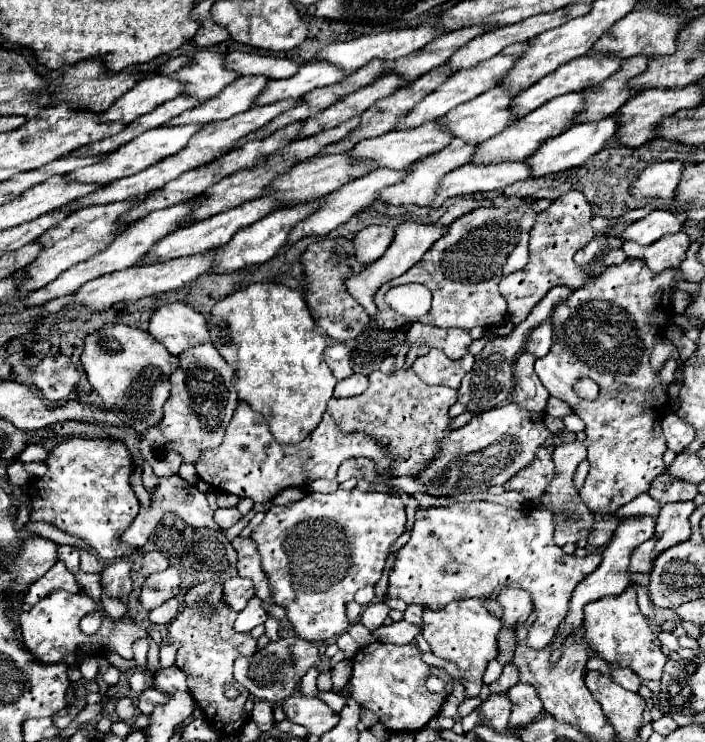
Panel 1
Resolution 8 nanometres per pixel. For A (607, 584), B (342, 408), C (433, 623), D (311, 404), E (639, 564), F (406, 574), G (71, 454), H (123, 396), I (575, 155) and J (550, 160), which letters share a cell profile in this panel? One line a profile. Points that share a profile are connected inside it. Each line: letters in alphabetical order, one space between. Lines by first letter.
A
B
C
D
E
F
G
H
I J

